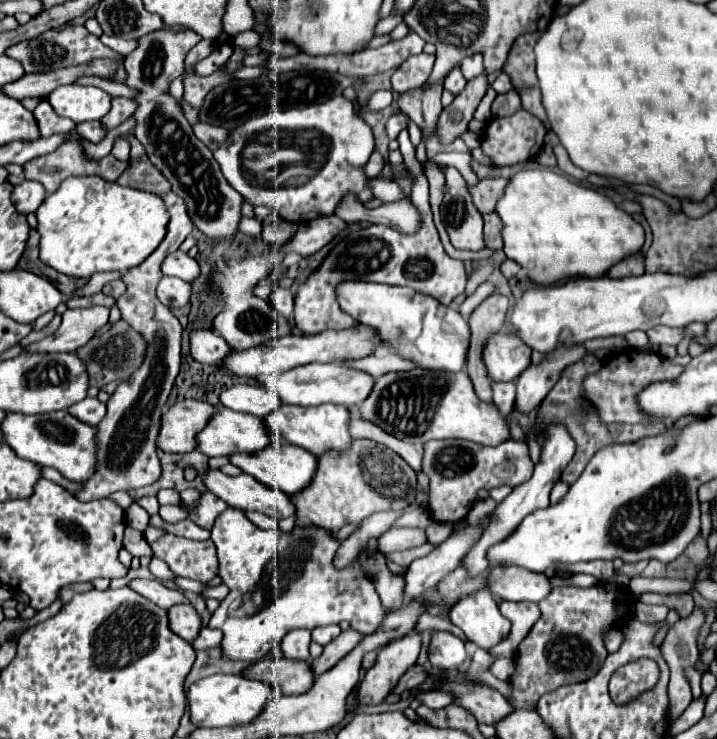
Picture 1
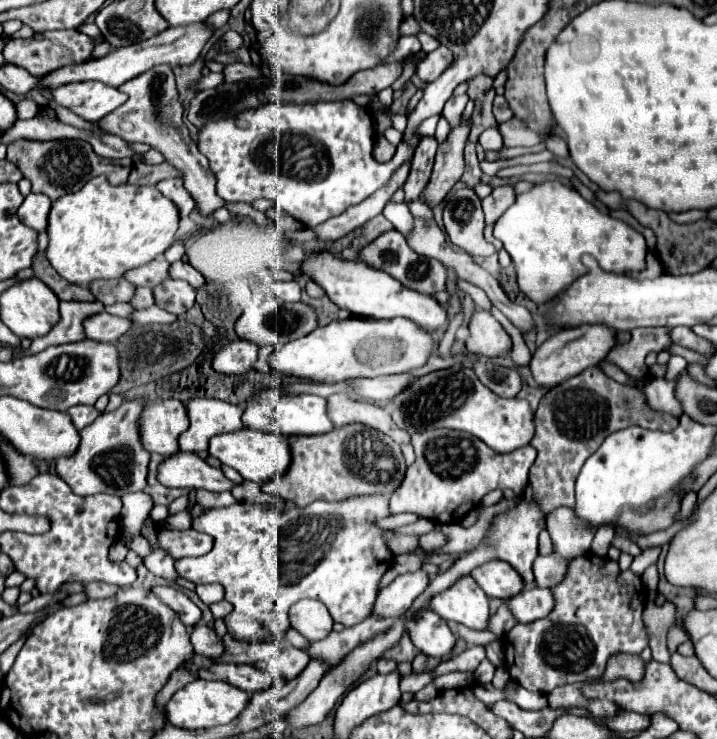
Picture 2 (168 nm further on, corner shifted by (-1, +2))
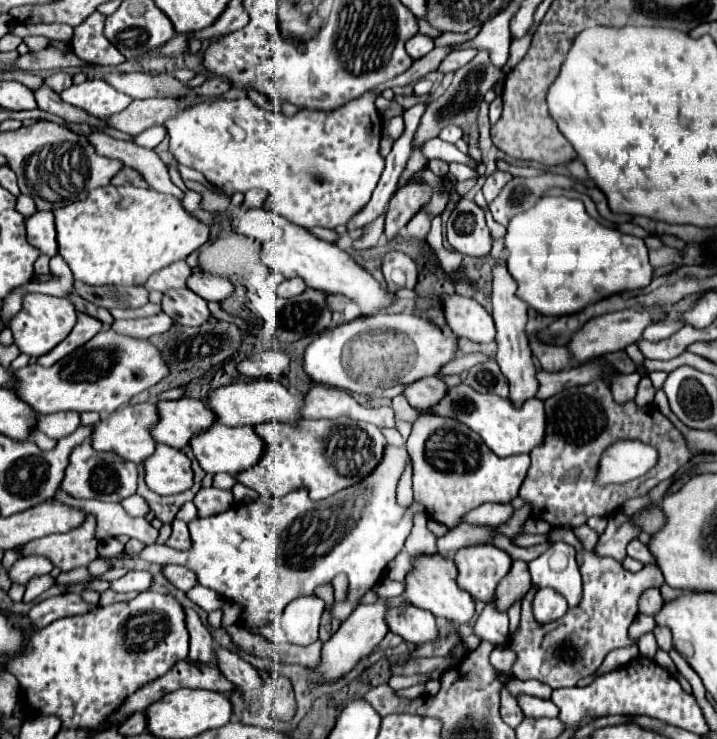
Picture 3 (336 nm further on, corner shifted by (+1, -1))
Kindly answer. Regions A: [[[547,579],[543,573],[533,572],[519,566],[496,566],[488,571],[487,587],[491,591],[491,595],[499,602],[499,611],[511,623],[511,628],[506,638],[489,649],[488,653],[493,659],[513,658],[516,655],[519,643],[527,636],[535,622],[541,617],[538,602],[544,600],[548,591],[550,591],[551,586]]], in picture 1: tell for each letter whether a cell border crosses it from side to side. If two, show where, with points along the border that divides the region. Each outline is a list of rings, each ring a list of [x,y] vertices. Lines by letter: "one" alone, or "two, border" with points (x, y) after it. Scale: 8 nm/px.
A: two, border (499, 602), (501, 600), (530, 600), (537, 603)

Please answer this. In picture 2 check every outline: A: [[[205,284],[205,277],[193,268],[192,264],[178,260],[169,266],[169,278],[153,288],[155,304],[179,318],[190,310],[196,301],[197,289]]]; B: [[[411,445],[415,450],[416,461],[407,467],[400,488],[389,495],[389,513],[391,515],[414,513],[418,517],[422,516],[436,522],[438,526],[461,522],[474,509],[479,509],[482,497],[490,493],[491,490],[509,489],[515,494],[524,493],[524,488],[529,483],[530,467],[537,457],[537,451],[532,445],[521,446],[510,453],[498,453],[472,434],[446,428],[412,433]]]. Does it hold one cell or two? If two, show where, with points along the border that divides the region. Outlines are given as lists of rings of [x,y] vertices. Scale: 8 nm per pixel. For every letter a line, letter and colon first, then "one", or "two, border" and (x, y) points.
A: two, border (169, 278), (181, 278), (196, 289)
B: one

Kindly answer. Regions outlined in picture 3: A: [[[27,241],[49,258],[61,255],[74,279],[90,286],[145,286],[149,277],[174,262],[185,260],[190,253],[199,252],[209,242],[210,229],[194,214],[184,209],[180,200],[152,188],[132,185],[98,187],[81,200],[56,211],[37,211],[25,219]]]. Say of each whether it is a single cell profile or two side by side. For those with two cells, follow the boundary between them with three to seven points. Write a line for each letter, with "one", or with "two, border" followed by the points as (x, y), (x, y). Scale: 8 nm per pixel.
A: two, border (53, 212), (56, 233), (58, 253)

